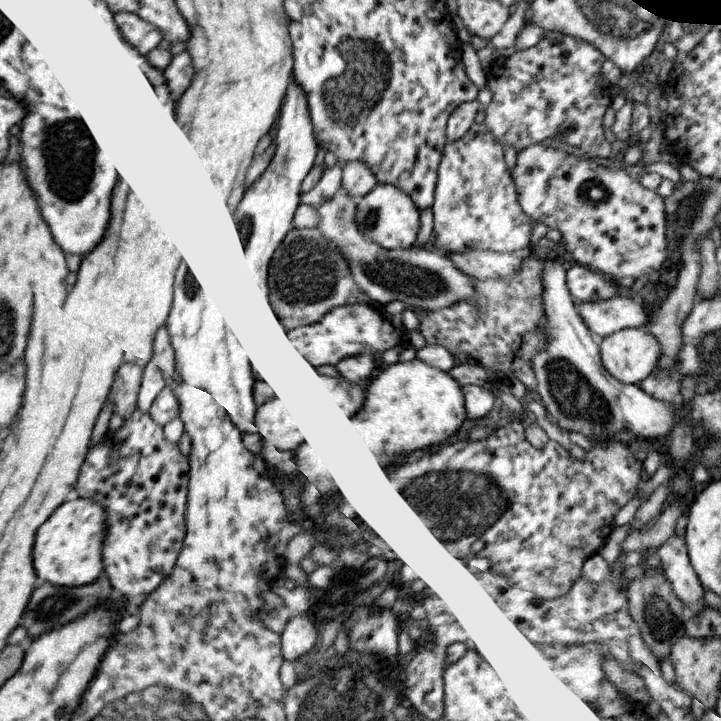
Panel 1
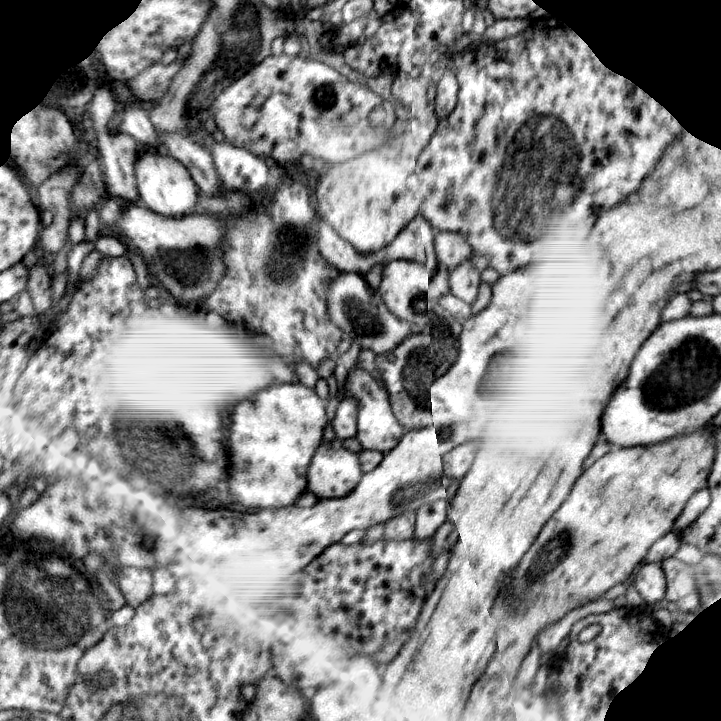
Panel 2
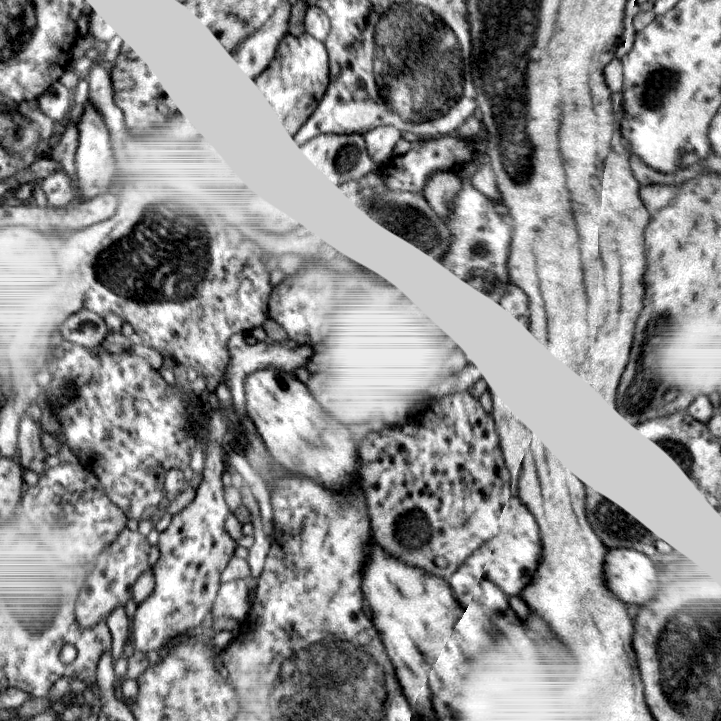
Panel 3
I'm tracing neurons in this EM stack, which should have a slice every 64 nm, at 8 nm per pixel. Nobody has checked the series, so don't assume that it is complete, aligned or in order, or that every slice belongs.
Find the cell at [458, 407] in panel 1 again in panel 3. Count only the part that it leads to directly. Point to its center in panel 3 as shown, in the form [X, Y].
[300, 437]

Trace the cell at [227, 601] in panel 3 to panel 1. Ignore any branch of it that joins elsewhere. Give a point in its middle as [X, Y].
[298, 637]

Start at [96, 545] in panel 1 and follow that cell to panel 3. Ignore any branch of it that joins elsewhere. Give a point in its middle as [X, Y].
[505, 544]

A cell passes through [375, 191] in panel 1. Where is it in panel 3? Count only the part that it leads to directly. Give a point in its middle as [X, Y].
[328, 162]

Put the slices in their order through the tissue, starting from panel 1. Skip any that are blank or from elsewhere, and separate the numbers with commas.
1, 2, 3

